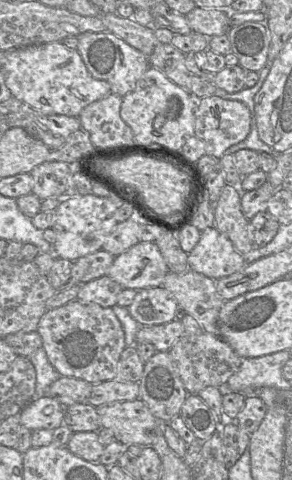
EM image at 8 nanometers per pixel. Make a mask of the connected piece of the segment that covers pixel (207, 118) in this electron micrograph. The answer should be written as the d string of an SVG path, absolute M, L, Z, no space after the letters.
M218 96L196 100L194 135L204 142L206 155L220 159L229 147L248 136L251 128L249 109L241 101L227 100Z

